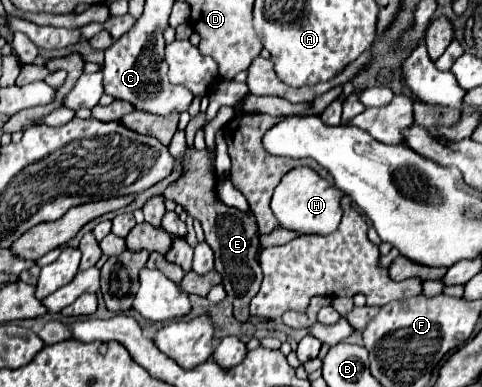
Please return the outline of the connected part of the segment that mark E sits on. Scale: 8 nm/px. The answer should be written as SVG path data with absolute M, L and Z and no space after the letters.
M186 146L184 156L182 156L182 176L166 188L164 196L168 200L182 204L192 218L198 218L202 222L206 242L212 246L214 256L216 256L216 270L222 276L222 284L226 288L228 298L234 302L234 316L240 322L246 322L250 316L248 304L260 290L260 282L262 282L262 270L258 264L258 252L260 252L258 222L254 220L254 214L250 210L240 212L220 202L216 194L214 162L216 162L214 150L208 150L208 148L198 150L194 146Z

